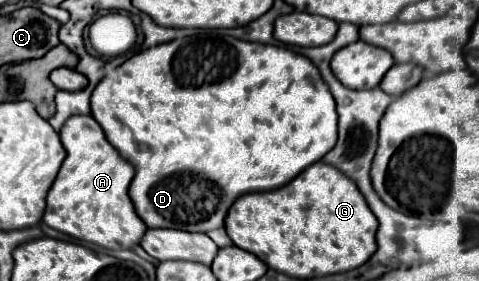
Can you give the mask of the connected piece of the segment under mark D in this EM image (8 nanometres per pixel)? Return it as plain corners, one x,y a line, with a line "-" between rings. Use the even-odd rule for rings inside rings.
200,33
176,41
168,41
150,49
144,49
136,55
132,55
128,61
124,61
120,67
110,71
94,89
90,99
92,117
100,123
100,127
106,133
106,139
118,149
118,153
134,165
136,175
130,183
130,199
136,207
136,213
148,227
168,227
168,229
182,229
182,231
200,231
208,233
212,229
224,227
224,217
228,207
236,201
236,197
252,191
268,191
278,189
292,181
300,171
304,171
308,165
320,161
338,139
338,115
334,97
328,91
328,85
322,81
320,71
312,65
310,59
304,55
298,55
290,49
276,47
276,45
264,45
264,43
248,43
230,35
212,35
212,33
-
186,61
184,69
178,69
176,63

